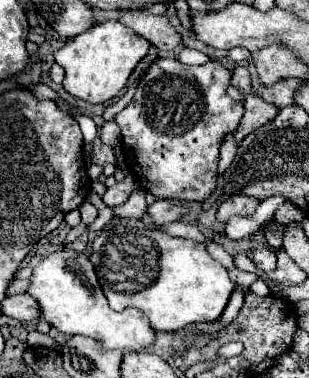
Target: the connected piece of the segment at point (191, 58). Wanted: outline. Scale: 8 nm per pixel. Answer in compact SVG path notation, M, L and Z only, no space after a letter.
M183 48L183 50L179 52L177 60L179 60L179 62L183 62L183 64L205 64L205 62L209 60L209 56L207 56L207 54L203 54L203 52L197 52L197 50Z

